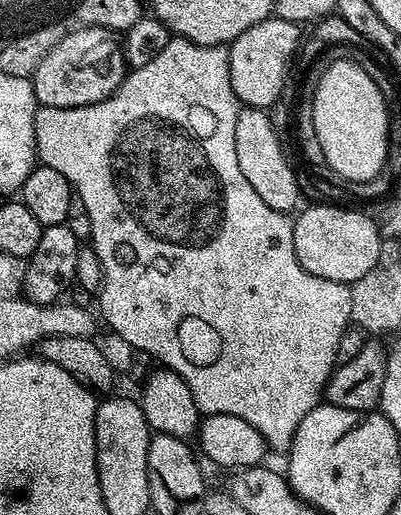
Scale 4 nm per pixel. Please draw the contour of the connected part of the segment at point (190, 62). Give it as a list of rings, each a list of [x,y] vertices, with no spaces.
[[[171,36],[167,46],[150,63],[146,63],[138,69],[131,68],[122,81],[121,87],[108,99],[104,99],[100,103],[92,103],[84,107],[72,107],[71,109],[39,108],[36,122],[38,127],[38,132],[36,133],[36,157],[41,164],[52,167],[52,171],[60,171],[60,175],[64,175],[64,179],[70,181],[70,188],[76,196],[84,199],[84,207],[88,207],[88,219],[92,219],[90,241],[104,271],[102,288],[96,294],[99,309],[97,309],[97,312],[100,317],[100,312],[102,312],[103,319],[111,325],[109,328],[115,334],[118,334],[120,339],[124,339],[125,342],[129,343],[132,349],[139,354],[147,353],[148,356],[155,357],[158,360],[157,364],[159,366],[180,374],[184,379],[184,383],[188,383],[188,387],[192,391],[192,399],[196,399],[199,414],[227,413],[228,415],[236,415],[240,419],[244,419],[244,423],[252,423],[252,427],[256,427],[256,431],[260,431],[260,435],[265,439],[267,446],[271,450],[282,449],[282,451],[286,451],[289,450],[292,439],[296,435],[296,427],[300,427],[300,419],[304,419],[304,415],[308,415],[308,411],[312,411],[323,400],[326,382],[329,380],[330,374],[335,370],[336,362],[338,361],[340,339],[344,335],[344,331],[351,328],[352,325],[350,318],[352,315],[352,295],[350,294],[349,284],[333,281],[332,279],[320,279],[316,275],[304,271],[304,267],[300,267],[300,263],[294,254],[293,220],[287,214],[268,207],[268,203],[264,203],[264,199],[260,199],[260,195],[256,195],[256,191],[252,191],[252,183],[248,183],[248,179],[244,179],[244,174],[240,172],[240,163],[236,163],[236,119],[238,118],[239,108],[240,102],[236,91],[232,91],[229,48],[224,45],[197,45],[191,41],[185,41],[183,37]]]

